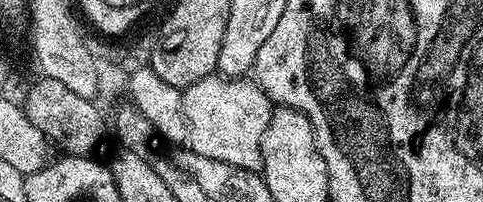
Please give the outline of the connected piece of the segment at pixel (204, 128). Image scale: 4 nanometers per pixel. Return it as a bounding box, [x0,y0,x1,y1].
[182,76,274,170]

